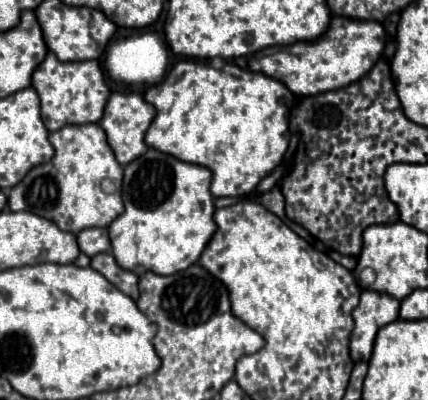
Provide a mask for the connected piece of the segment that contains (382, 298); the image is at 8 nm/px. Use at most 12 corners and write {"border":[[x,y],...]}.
{"border":[[362,290],[350,356],[368,362],[376,332],[398,320],[400,300]]}

